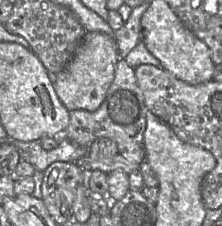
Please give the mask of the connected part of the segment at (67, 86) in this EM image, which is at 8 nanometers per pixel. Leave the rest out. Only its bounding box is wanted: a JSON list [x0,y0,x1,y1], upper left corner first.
[54,31,120,111]

